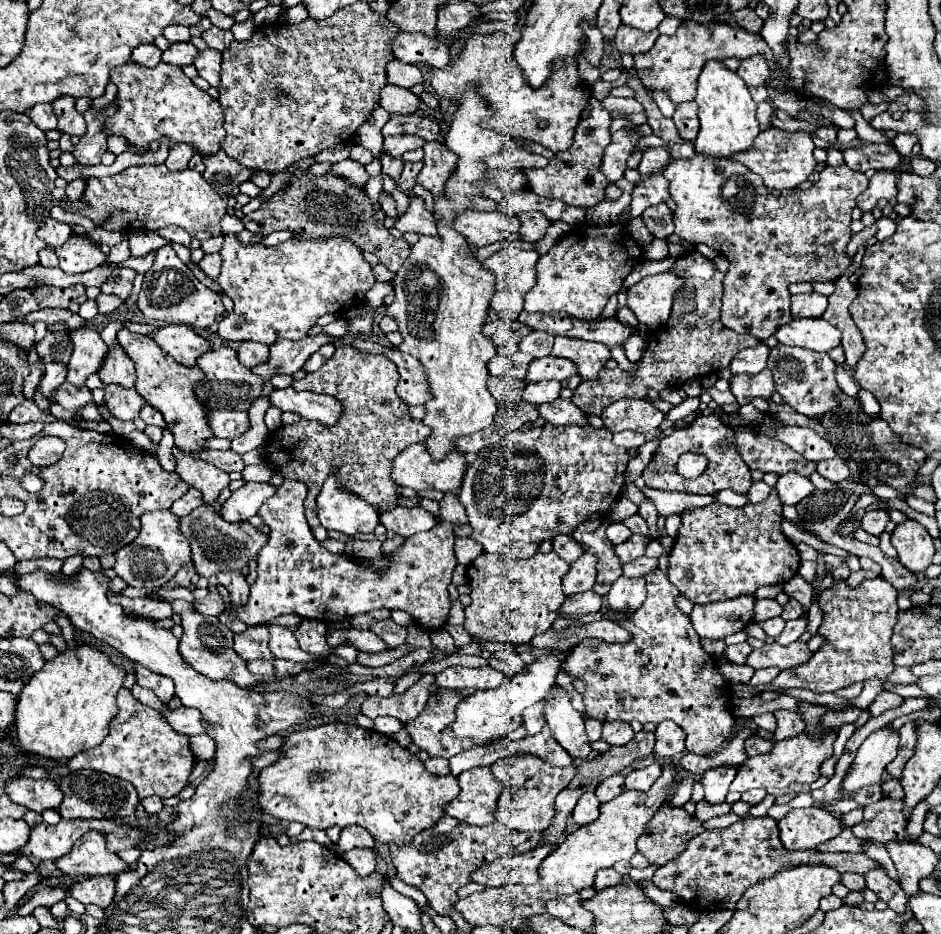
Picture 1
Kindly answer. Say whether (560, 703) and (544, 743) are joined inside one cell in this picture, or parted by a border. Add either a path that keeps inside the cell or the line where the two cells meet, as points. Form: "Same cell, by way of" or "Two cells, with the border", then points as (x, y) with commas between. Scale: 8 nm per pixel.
Two cells, with the border (547, 726), (551, 730), (552, 736), (558, 741), (558, 744), (575, 760), (576, 764)

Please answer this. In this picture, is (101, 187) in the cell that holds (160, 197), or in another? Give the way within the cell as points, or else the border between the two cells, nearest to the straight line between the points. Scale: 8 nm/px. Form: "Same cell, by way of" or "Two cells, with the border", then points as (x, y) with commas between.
Same cell, by way of (135, 201), (105, 195)

